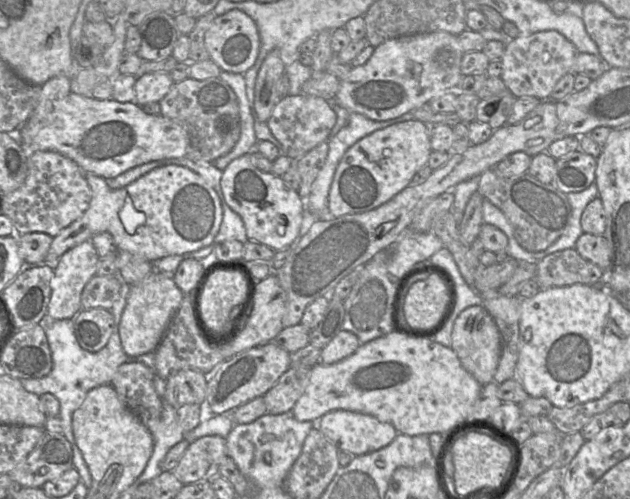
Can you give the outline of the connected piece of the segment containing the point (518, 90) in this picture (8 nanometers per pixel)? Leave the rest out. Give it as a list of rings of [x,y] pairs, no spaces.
[[[556,30],[518,36],[505,45],[500,78],[516,98],[536,97],[541,101],[547,100],[559,79],[571,72],[577,54],[575,46]]]

